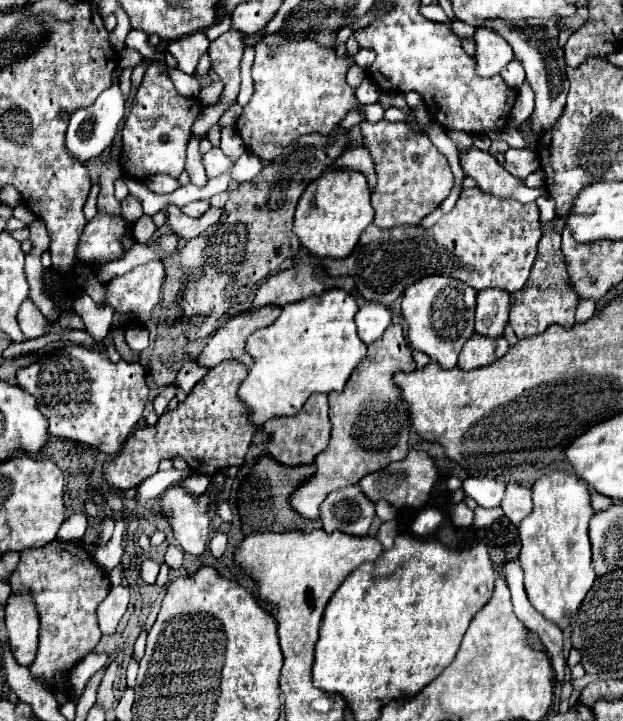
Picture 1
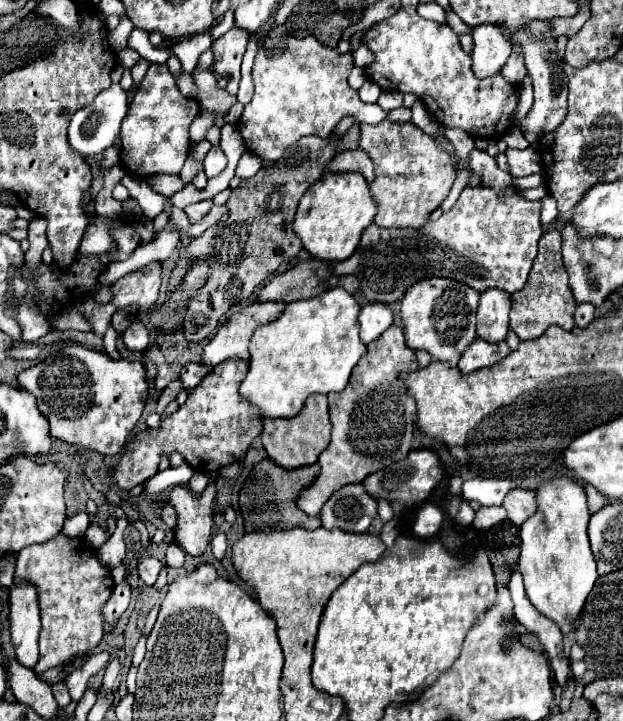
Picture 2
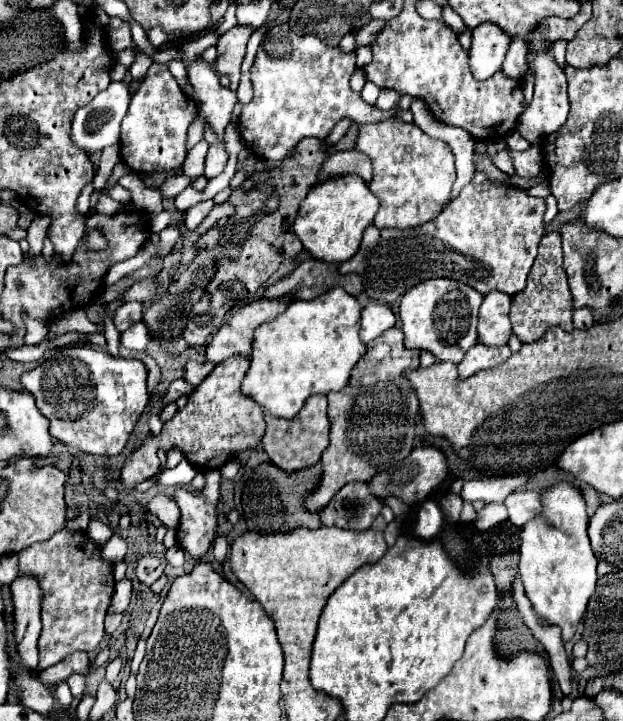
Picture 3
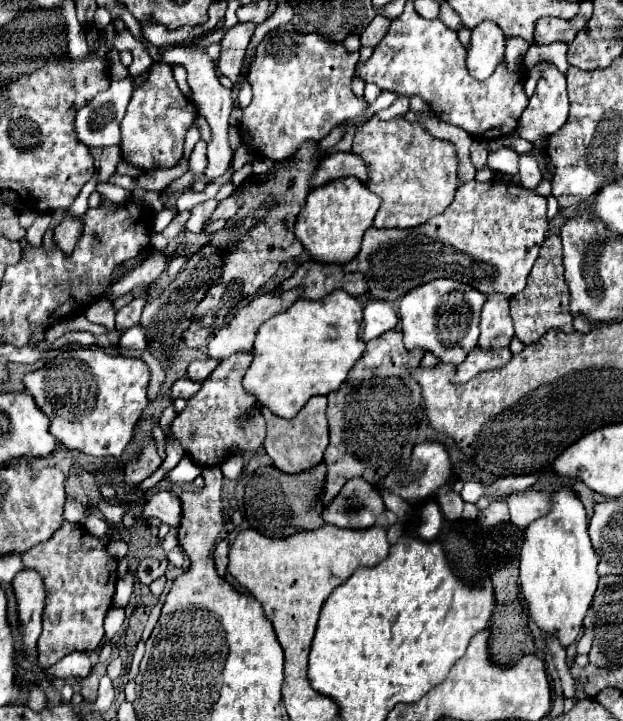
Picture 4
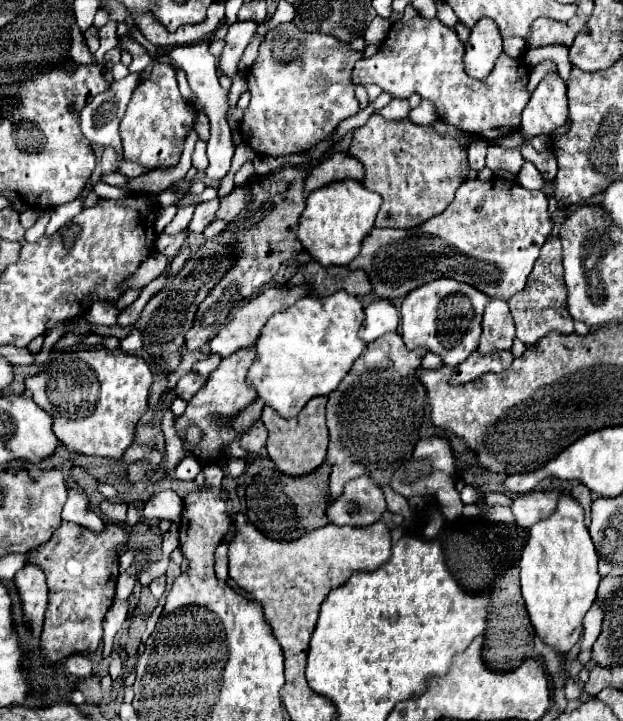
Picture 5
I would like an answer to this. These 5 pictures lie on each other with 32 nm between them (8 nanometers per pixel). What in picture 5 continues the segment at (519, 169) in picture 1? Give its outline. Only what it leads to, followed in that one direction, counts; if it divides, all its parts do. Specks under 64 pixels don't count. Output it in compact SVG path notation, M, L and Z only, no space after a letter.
M526 162L526 164L522 166L522 170L518 172L516 180L518 180L518 184L520 184L522 188L526 188L526 190L540 190L540 192L544 192L548 198L554 196L554 184L552 184L552 180L542 178L542 174L536 170L536 166L534 166L532 162Z

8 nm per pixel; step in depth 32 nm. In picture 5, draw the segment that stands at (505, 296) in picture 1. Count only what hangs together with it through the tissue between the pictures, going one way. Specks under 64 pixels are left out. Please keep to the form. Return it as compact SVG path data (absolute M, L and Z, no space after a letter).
M492 298L482 320L482 338L478 352L492 354L498 350L510 350L514 342L514 320L506 300Z

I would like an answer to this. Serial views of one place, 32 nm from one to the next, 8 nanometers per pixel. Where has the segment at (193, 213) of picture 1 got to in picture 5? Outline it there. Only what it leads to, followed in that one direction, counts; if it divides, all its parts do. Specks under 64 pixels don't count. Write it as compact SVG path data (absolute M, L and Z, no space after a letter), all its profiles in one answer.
M214 198L214 200L210 200L210 202L200 202L200 204L196 206L194 218L192 218L190 226L188 226L190 232L204 232L204 228L216 218L218 206L220 206L218 198Z

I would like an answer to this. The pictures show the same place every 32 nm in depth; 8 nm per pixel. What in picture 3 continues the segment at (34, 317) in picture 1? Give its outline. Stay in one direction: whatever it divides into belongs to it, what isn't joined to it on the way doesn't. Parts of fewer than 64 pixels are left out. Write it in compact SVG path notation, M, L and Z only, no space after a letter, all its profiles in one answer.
M26 318L26 328L28 328L28 334L26 334L26 344L38 344L46 338L48 334L48 324L44 324L42 320L28 320Z

